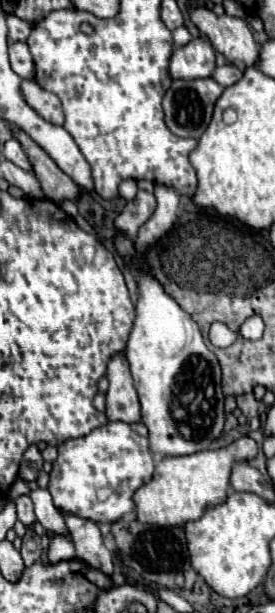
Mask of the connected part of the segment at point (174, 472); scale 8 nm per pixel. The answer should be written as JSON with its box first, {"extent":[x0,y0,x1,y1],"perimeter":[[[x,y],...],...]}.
{"extent":[133,436,257,526],"perimeter":[[[241,436],[225,448],[203,450],[189,456],[165,456],[155,466],[151,482],[147,482],[133,500],[137,504],[139,520],[145,524],[163,524],[163,526],[181,526],[189,520],[197,520],[205,510],[223,504],[229,496],[231,468],[237,462],[249,462],[257,456],[257,444],[249,436]]]}

